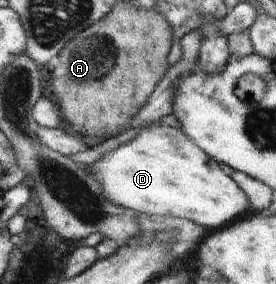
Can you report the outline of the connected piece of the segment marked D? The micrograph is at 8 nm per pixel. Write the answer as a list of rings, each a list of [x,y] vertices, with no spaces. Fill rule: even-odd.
[[[153,124],[143,127],[132,140],[113,148],[89,165],[89,172],[101,183],[101,189],[111,203],[137,213],[185,218],[213,231],[251,212],[247,195],[221,170],[218,162],[199,149],[181,130],[172,126]]]

